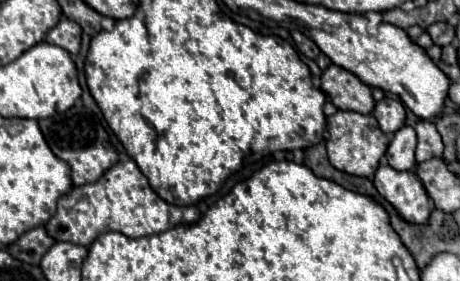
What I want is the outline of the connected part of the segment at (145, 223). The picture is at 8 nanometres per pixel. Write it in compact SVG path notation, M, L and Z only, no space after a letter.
M124 161L112 165L96 183L86 187L72 187L72 191L58 201L58 209L44 225L44 229L54 241L68 241L88 247L98 235L108 231L118 231L130 239L136 239L162 233L168 227L186 225L198 219L200 213L196 207L168 205L150 189L138 165L134 161Z

